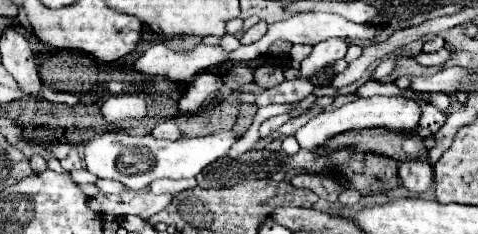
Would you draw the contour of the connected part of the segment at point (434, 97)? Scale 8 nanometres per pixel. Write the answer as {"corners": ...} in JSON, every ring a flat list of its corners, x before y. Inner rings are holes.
{"corners":[[433,92,433,94,427,96,427,100,429,100,429,104,433,104,435,108,439,108,441,111,448,108,451,102,451,98,447,94,443,94,443,92]]}

